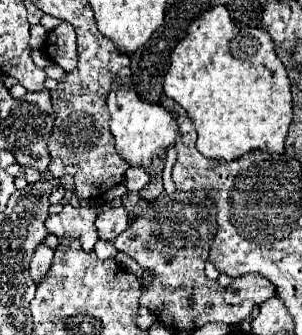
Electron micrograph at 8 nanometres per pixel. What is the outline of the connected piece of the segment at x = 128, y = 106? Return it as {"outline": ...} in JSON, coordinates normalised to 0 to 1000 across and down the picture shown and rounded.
{"outline":[[[391,242],[371,248],[371,266],[358,278],[358,325],[371,343],[364,385],[371,403],[384,409],[384,445],[391,457],[437,493],[457,499],[470,493],[497,528],[517,516],[536,516],[543,481],[523,469],[530,445],[556,445],[576,421],[589,421],[589,373],[556,325],[536,313],[503,313],[490,301],[470,301],[444,266],[444,254],[404,254]]]}

